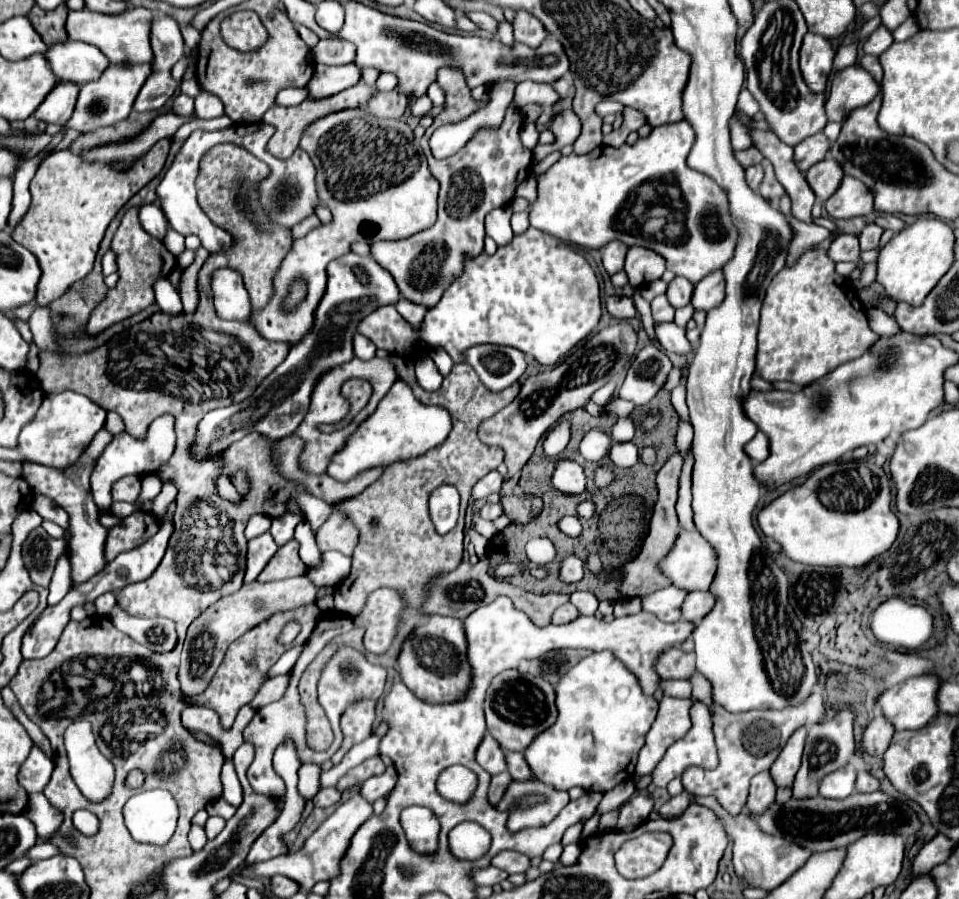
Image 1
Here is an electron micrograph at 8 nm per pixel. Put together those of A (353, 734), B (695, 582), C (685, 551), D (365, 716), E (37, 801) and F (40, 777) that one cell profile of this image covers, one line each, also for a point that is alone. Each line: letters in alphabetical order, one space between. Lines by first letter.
A D
B C
E
F

